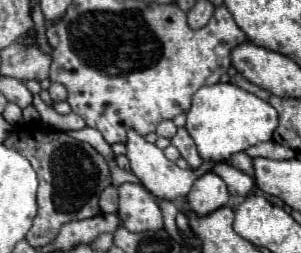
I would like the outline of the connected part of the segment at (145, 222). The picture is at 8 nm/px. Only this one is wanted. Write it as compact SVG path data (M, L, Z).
M124 183L118 187L118 193L118 217L128 231L144 233L162 229L162 213L158 201L140 183Z

